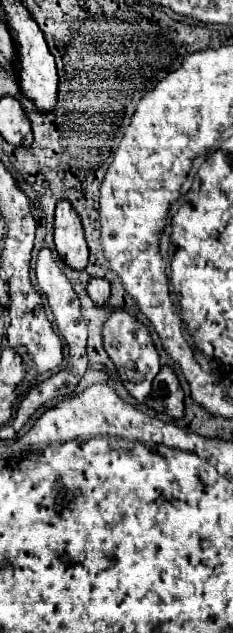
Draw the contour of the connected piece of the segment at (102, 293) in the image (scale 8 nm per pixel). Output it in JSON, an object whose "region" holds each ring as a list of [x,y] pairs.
{"region":[[[92,277],[90,283],[88,283],[88,295],[92,297],[92,301],[96,305],[104,305],[110,297],[110,283],[106,279],[98,279],[98,277]]]}

